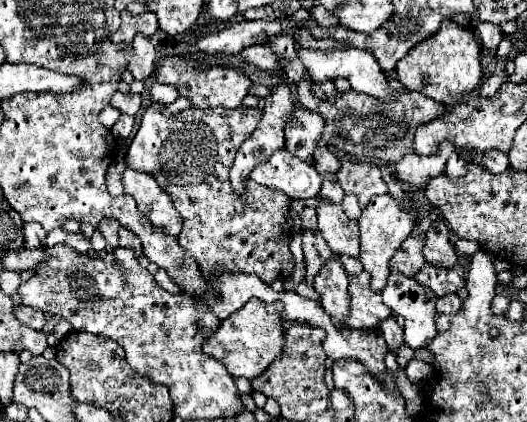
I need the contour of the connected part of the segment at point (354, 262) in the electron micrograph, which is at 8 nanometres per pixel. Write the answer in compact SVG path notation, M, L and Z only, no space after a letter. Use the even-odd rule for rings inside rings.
M341 255L341 261L343 261L343 265L345 265L347 275L357 275L357 273L363 271L361 261L359 261L359 259L353 259L351 255Z

